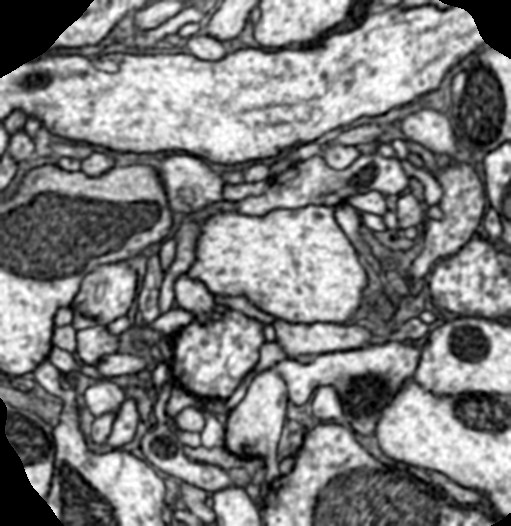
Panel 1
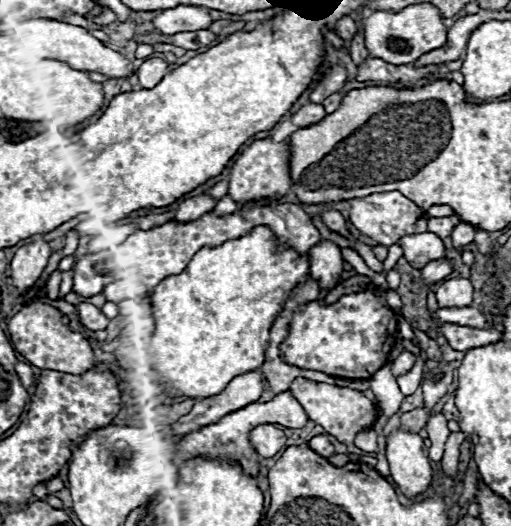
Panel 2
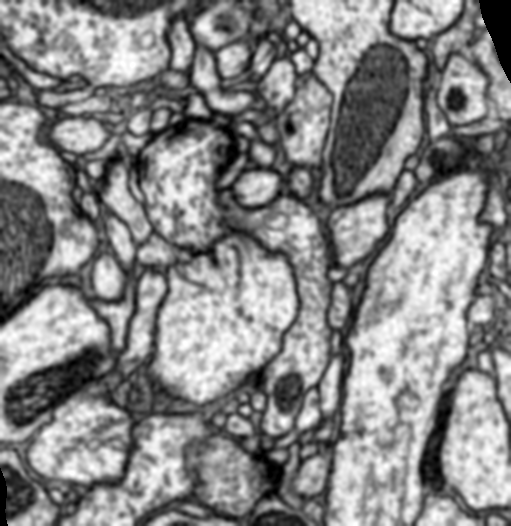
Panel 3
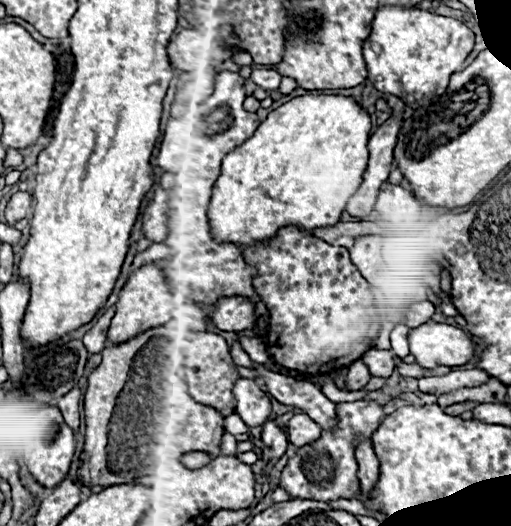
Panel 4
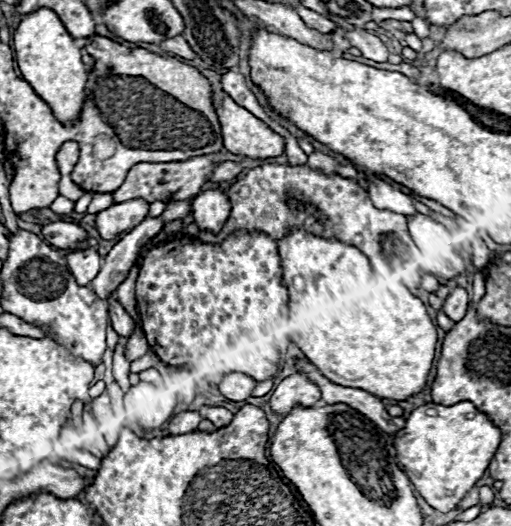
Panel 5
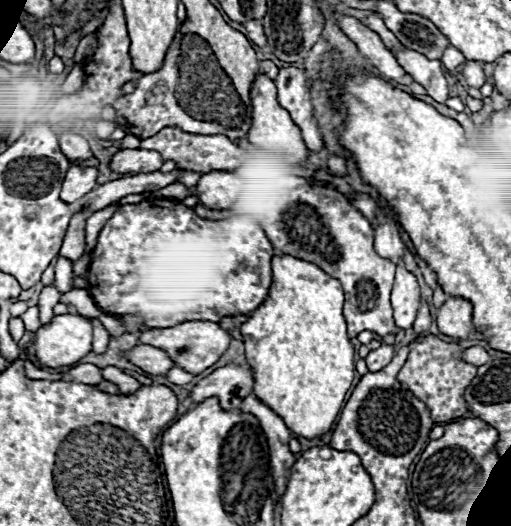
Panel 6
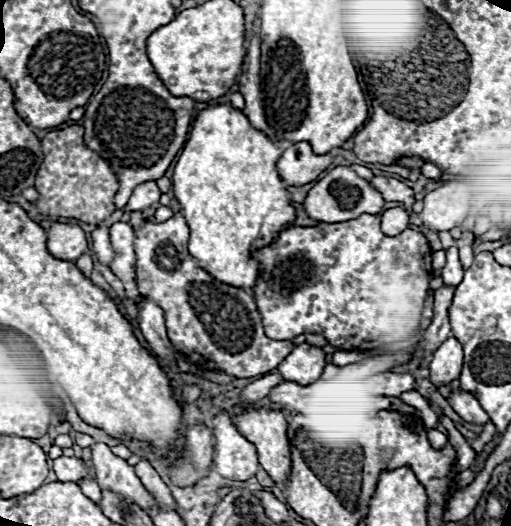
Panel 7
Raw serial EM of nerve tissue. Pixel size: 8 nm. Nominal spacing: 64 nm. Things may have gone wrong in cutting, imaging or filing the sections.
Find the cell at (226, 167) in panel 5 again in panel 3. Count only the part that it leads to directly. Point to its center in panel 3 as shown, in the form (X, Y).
(301, 182)

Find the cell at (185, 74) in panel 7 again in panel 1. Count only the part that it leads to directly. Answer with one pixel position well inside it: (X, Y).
(469, 354)

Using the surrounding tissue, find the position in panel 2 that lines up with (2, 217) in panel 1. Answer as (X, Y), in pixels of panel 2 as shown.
(421, 108)

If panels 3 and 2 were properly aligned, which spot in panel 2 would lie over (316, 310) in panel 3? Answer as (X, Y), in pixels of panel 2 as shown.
(197, 227)

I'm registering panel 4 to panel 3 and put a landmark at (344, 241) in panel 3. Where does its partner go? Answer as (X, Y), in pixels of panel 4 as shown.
(157, 284)

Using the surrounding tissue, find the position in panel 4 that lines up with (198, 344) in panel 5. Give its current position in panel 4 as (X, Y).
(355, 299)

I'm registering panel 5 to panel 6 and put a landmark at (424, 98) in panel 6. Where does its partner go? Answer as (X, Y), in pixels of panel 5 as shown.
(364, 61)

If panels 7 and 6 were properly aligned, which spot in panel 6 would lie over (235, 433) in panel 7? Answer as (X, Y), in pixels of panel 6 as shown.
(298, 115)

